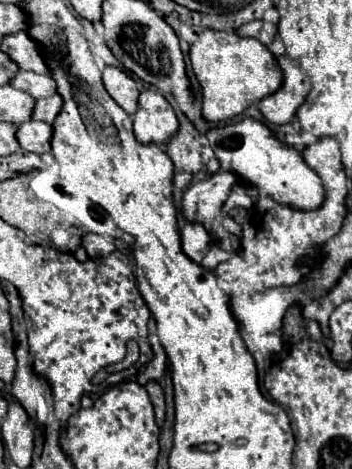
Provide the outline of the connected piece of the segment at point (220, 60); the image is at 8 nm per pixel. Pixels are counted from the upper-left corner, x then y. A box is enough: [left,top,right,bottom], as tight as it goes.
[189,31,281,123]

